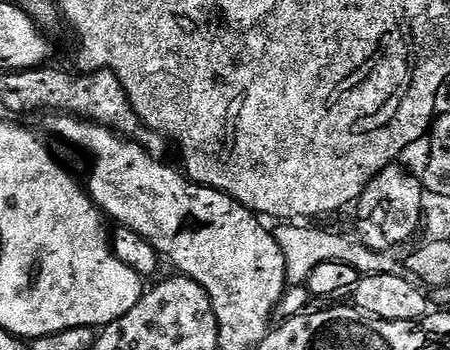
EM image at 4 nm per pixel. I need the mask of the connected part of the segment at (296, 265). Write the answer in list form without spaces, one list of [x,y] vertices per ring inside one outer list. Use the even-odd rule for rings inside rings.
[[[280,223],[273,228],[277,244],[285,259],[286,282],[289,286],[303,286],[316,267],[326,262],[351,263],[353,267],[363,275],[387,275],[388,277],[400,277],[408,281],[408,285],[422,287],[422,281],[408,265],[401,259],[390,259],[386,263],[386,255],[382,251],[373,251],[362,243],[353,243],[342,235],[333,235],[324,229],[316,229],[310,226],[294,223]]]

